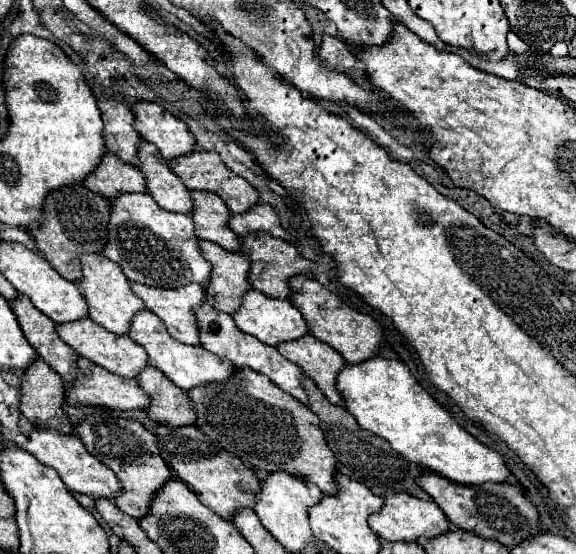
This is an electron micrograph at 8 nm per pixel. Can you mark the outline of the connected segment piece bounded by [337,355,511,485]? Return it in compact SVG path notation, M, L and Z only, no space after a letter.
M375 355L361 363L345 363L337 375L337 391L345 401L345 409L357 423L389 441L393 451L441 477L461 485L483 485L487 481L509 481L511 473L501 455L473 439L455 419L415 381L407 365L399 359Z

